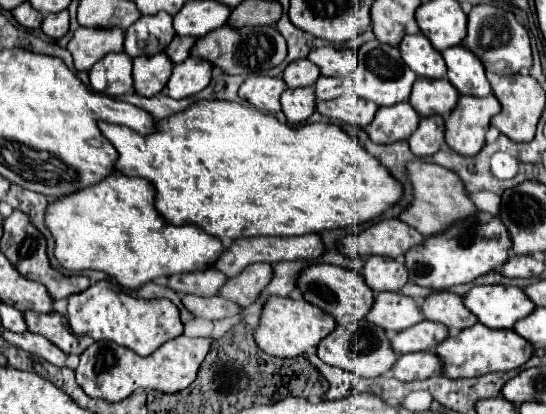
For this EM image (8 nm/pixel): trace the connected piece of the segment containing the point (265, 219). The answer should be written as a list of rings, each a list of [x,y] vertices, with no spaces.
[[[199,100],[199,102],[191,104],[189,108],[185,108],[183,112],[177,112],[173,116],[159,120],[155,124],[155,132],[147,134],[147,136],[141,136],[127,126],[117,126],[117,124],[103,122],[103,120],[99,122],[99,130],[119,152],[115,170],[125,176],[145,178],[155,186],[155,208],[167,222],[177,224],[177,226],[195,224],[195,226],[203,228],[207,234],[217,236],[221,240],[237,240],[237,238],[247,238],[247,236],[301,236],[301,234],[321,232],[321,230],[329,230],[329,228],[345,228],[345,226],[353,226],[353,224],[363,224],[363,222],[377,218],[381,212],[385,212],[389,206],[393,206],[403,194],[401,184],[387,172],[387,168],[377,158],[373,158],[357,140],[353,140],[349,134],[345,134],[339,126],[323,124],[323,122],[289,126],[289,124],[281,124],[275,116],[259,112],[253,106],[245,106],[241,102]]]

